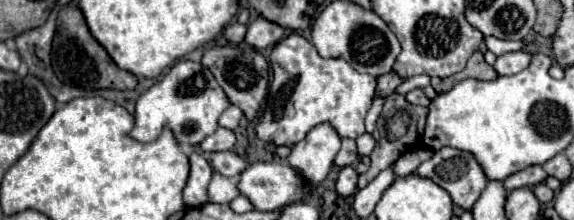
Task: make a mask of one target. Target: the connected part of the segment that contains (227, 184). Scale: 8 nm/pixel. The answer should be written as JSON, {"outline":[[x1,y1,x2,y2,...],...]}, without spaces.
{"outline":[[212,176,210,184,208,184,208,202,214,204,228,204,230,200,234,200,238,196,236,192,236,184,234,180,228,180,224,176]]}

